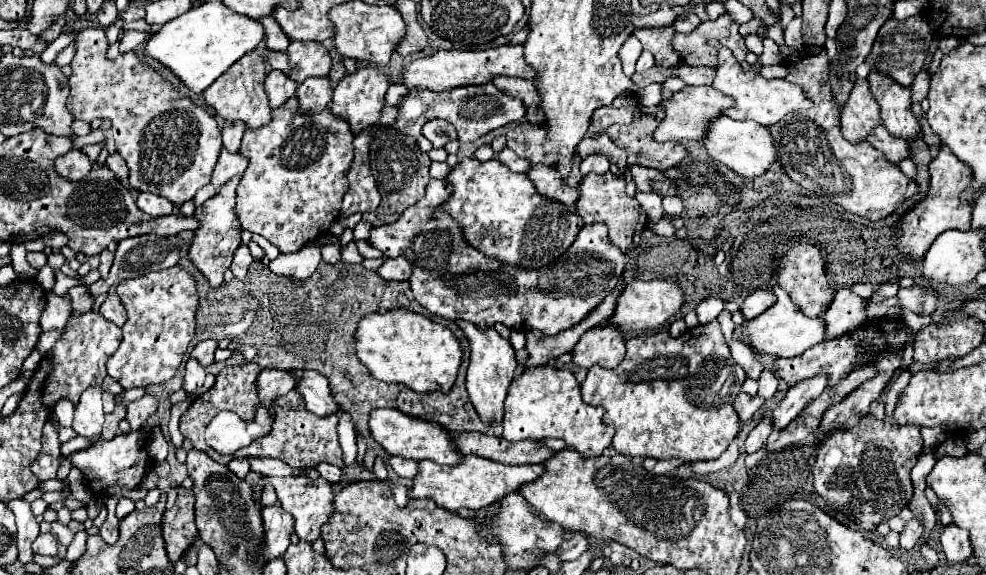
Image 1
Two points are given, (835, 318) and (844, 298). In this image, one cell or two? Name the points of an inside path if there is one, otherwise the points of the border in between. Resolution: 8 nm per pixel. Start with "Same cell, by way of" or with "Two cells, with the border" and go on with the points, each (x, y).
Same cell, by way of (840, 307)

